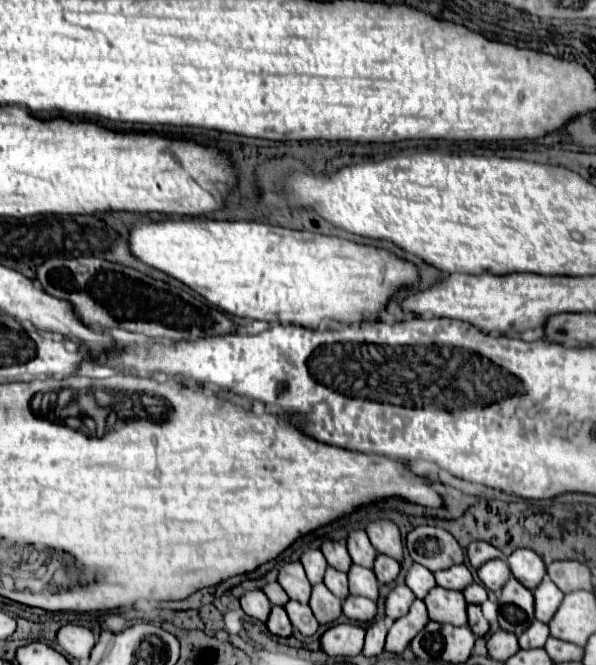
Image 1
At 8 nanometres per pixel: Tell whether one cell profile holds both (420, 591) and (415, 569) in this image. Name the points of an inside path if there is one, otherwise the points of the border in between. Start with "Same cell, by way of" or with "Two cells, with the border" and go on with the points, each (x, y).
Same cell, by way of (416, 581)

